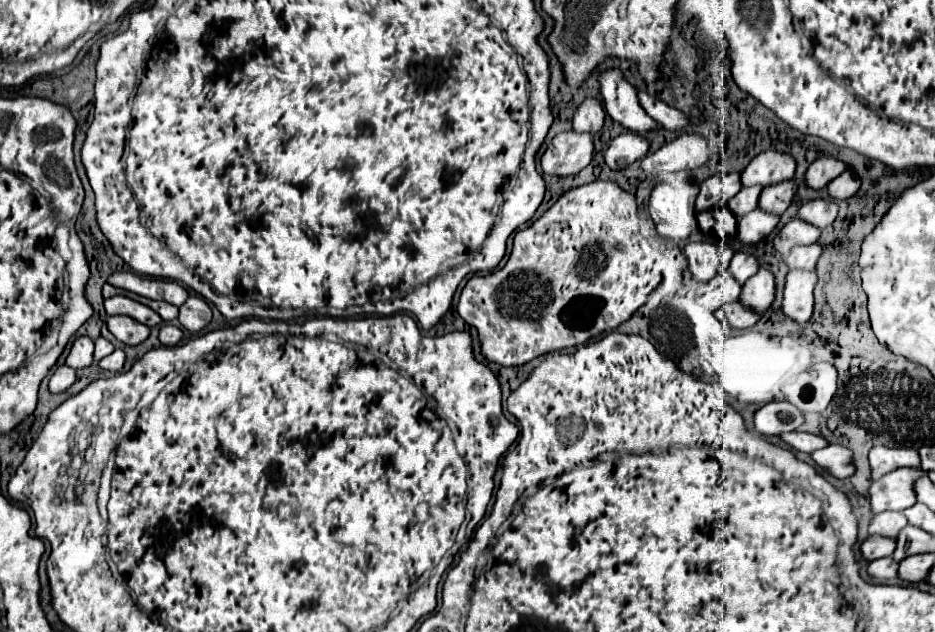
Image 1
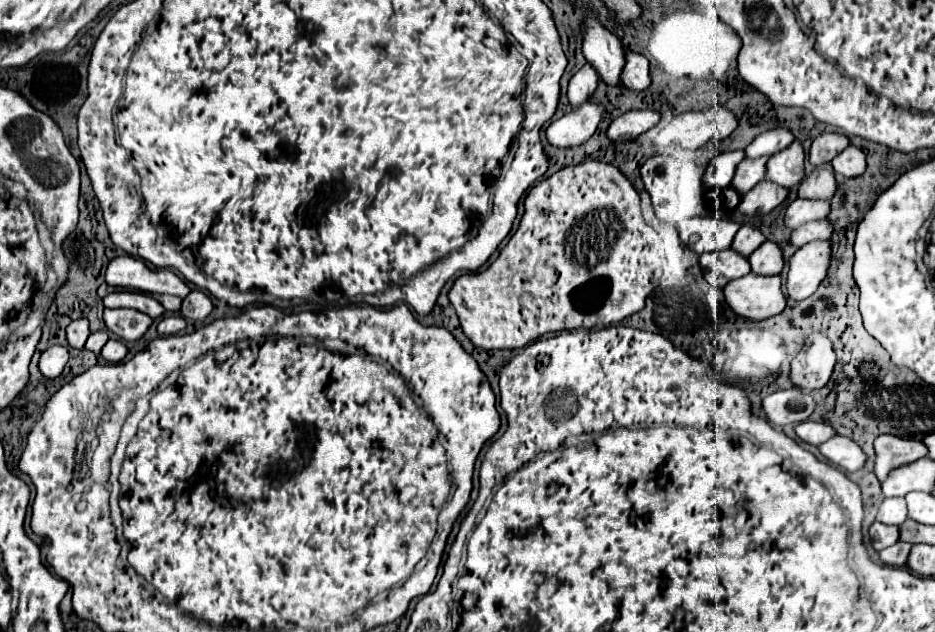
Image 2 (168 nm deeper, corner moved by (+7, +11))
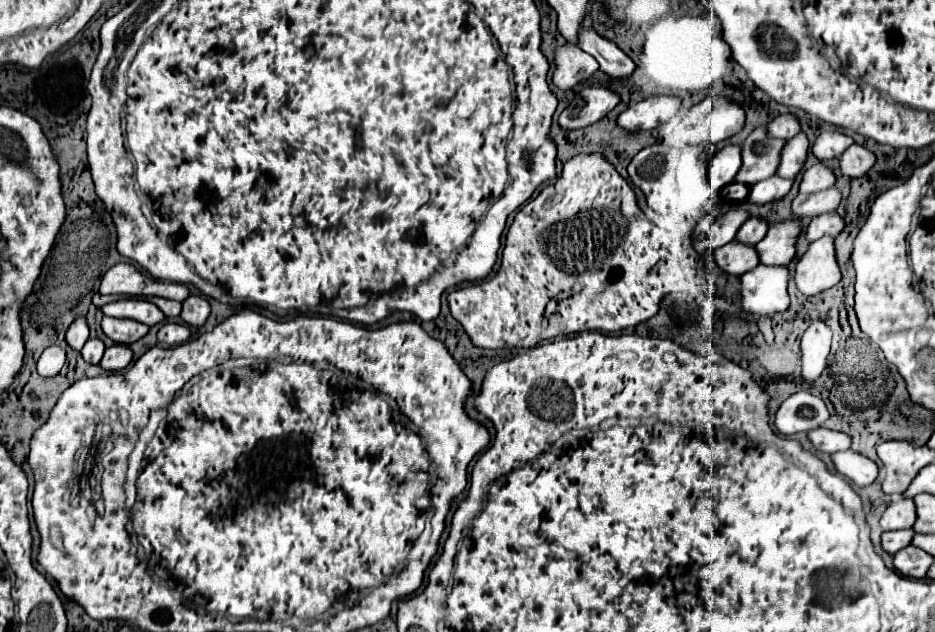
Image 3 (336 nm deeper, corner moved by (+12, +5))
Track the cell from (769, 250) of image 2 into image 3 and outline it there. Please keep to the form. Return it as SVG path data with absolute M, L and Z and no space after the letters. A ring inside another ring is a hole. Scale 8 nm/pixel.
M784 221L772 225L766 237L756 245L762 265L788 265L796 253L796 239L800 235L800 221Z

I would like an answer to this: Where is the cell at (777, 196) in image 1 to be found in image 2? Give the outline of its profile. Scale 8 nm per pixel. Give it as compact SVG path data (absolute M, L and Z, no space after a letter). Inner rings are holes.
M793 141L787 149L769 157L767 179L777 185L783 185L783 187L799 185L805 177L803 161L805 161L803 145L799 141Z

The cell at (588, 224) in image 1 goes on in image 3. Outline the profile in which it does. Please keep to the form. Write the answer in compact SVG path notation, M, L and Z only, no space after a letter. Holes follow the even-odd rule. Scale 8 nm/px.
M576 155L564 163L556 183L546 185L516 213L506 237L500 271L486 281L450 291L448 307L470 341L484 349L534 347L556 335L588 329L610 333L650 319L666 293L690 291L698 283L698 259L700 255L692 249L688 235L684 235L684 257L668 253L660 229L644 217L628 181L602 155Z

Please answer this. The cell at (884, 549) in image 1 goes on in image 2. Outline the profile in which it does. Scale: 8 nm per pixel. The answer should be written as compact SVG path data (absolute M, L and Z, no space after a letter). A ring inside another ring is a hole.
M873 523L871 529L869 529L869 535L871 535L871 543L877 551L889 547L889 545L895 545L899 541L899 527L893 527L893 525L883 525L883 523Z

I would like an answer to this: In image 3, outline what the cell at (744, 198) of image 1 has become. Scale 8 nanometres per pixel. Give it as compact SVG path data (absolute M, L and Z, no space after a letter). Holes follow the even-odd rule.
M758 127L756 131L752 131L752 135L744 141L742 167L734 181L750 187L762 179L772 177L776 173L782 147L784 147L784 141L768 137L764 127Z

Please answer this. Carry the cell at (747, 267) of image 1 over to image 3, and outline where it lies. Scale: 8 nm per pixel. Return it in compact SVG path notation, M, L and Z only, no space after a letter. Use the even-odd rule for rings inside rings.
M750 217L750 219L738 229L736 241L746 243L746 245L756 245L758 241L764 239L766 231L768 231L766 221L762 221L762 219L758 219L758 217Z

